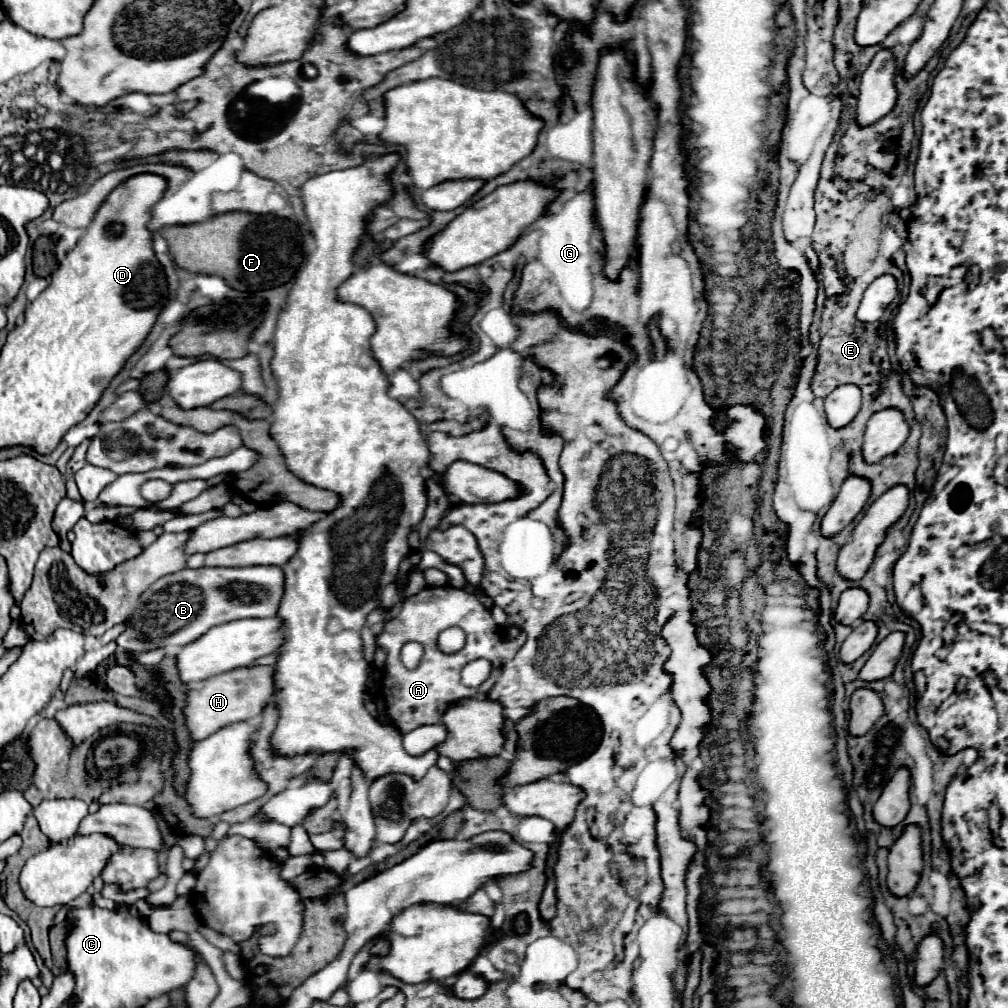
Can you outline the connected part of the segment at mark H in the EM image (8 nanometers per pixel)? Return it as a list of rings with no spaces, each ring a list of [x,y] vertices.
[[[272,666],[236,668],[230,672],[206,678],[200,688],[188,690],[186,704],[182,708],[192,744],[208,738],[210,734],[218,732],[228,724],[246,722],[260,716],[264,704],[270,698],[272,698]]]

